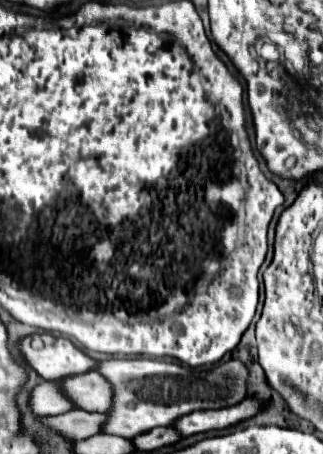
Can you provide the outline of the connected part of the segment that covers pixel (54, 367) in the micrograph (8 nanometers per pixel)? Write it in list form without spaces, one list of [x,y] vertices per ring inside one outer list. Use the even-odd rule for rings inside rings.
[[[50,333],[26,337],[20,343],[20,349],[42,379],[58,381],[70,375],[94,371],[98,367],[98,363],[82,349],[74,347],[72,341],[66,337],[54,337]]]

